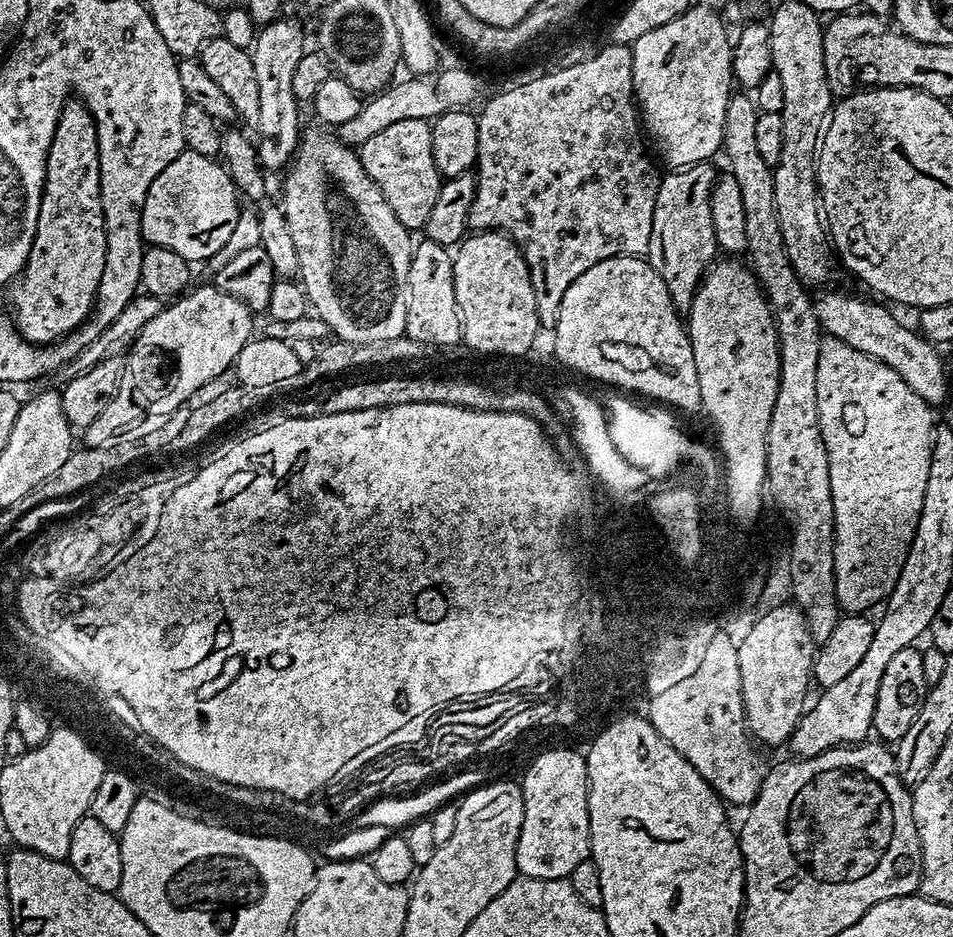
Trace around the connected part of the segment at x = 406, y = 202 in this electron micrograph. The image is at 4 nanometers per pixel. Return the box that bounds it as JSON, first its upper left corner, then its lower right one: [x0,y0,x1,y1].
[362,118,442,230]

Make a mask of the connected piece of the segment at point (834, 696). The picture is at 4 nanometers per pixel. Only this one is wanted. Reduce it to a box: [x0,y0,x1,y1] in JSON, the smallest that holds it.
[788,638,898,757]

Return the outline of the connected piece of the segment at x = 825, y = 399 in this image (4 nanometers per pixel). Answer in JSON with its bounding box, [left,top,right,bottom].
[818,339,933,592]

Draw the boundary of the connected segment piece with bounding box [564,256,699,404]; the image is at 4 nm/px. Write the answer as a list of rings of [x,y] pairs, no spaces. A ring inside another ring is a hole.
[[[615,256],[590,266],[584,274],[578,274],[566,290],[565,305],[584,306],[589,303],[587,300],[593,300],[591,309],[599,313],[597,331],[605,331],[612,340],[624,340],[624,350],[632,344],[640,344],[642,352],[648,352],[657,364],[668,364],[668,368],[672,368],[672,376],[676,376],[676,384],[668,384],[668,388],[672,388],[676,396],[684,396],[684,404],[692,404],[688,396],[696,396],[699,388],[692,341],[662,278],[647,259]]]

